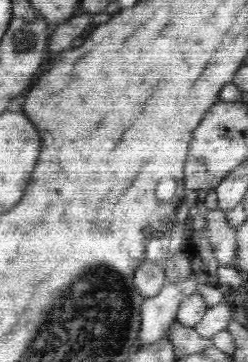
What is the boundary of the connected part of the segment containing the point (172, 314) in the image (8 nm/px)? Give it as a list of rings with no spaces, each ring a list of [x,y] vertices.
[[[192,276],[183,282],[165,283],[154,297],[143,299],[138,331],[141,346],[165,337],[170,325],[176,321],[182,299],[196,293],[197,281],[198,278]]]

